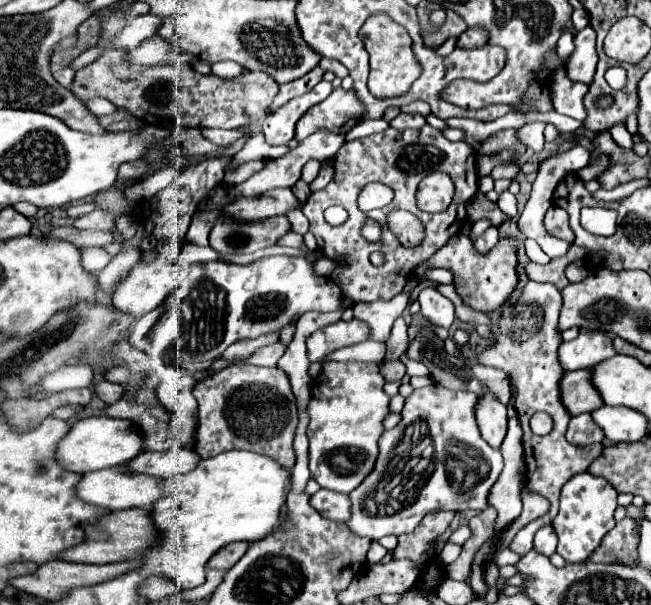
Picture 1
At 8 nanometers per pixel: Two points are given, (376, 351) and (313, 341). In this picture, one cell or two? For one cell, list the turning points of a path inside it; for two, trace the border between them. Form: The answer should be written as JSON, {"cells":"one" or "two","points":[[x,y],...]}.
{"cells":"two","points":[[322,362],[322,360],[326,356],[328,356],[336,350],[345,348],[346,346],[354,346],[365,341],[368,341],[370,339]]}

